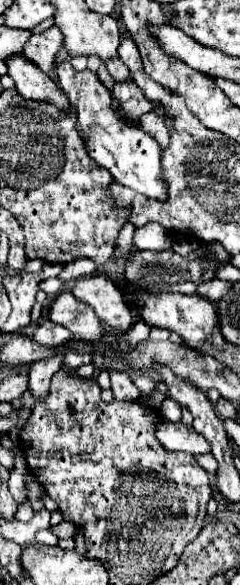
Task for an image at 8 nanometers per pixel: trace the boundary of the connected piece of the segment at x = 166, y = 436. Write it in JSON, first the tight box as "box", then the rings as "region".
{"box":[155,418,211,454],"region":[[[159,418],[155,434],[167,450],[183,450],[189,454],[211,452],[211,444],[205,442],[205,438],[201,434],[195,434],[195,430],[191,430],[191,426],[185,426],[181,422],[173,424],[167,418]]]}

